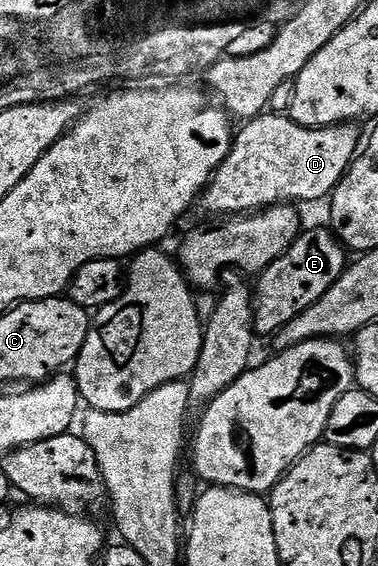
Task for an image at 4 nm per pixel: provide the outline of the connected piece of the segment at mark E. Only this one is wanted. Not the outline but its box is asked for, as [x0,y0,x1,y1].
[253,227,347,337]

